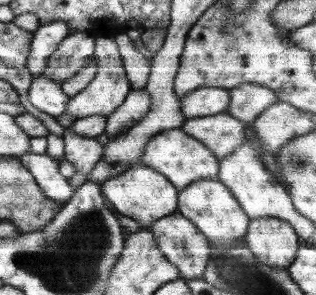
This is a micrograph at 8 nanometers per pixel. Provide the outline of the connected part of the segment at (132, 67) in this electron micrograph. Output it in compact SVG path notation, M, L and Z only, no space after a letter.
M125 31L119 32L115 36L115 41L118 44L122 60L125 63L126 74L130 79L130 87L132 90L145 90L148 59L137 51L137 48L133 44L134 42L129 40Z

